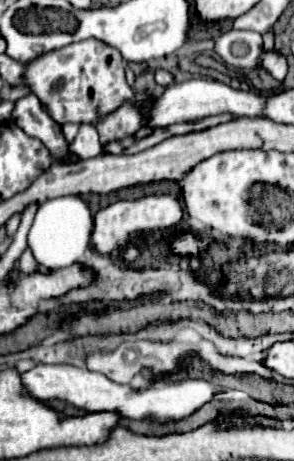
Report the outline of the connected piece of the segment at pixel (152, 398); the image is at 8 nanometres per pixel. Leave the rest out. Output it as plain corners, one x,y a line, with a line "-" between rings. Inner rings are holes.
39,364
33,370
21,374
21,380
27,392
39,400
63,400
73,404
75,408
83,408
85,412
99,412
99,410
117,410
123,418
135,420
181,420
193,414
199,406
211,400
219,388
209,384
207,380
187,377
179,382
160,379
147,390
135,390
129,384
117,384
105,378
99,372
91,372
87,368
77,368
69,364

